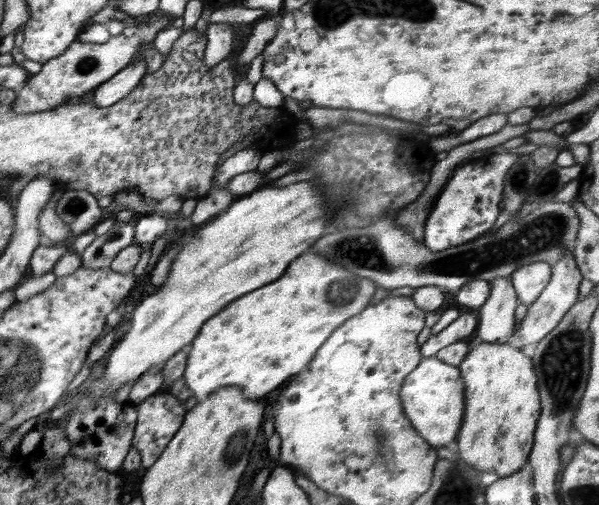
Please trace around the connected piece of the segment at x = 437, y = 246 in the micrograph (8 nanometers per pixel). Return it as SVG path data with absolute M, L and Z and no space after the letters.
M511 153L492 154L463 165L455 171L451 181L434 202L424 227L423 243L431 253L437 253L467 243L495 225L503 209L504 181L507 170L515 164L518 155Z

